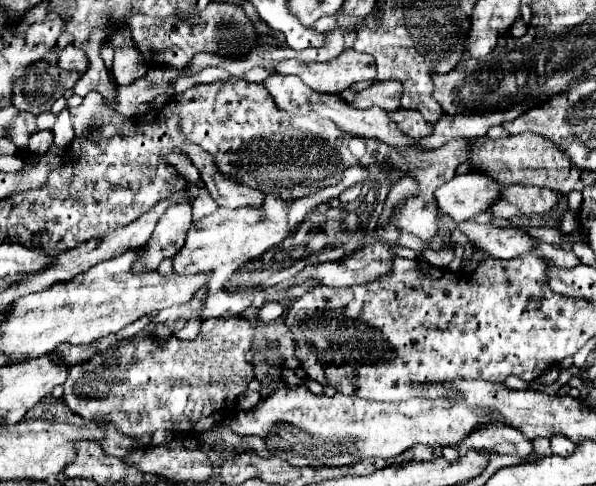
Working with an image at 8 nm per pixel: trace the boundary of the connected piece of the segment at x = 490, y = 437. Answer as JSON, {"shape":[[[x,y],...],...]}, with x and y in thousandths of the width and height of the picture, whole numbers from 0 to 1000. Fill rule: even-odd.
{"shape":[[[827,870],[827,874],[810,874],[807,883],[797,883],[780,903],[780,932],[787,928],[888,940],[894,936],[894,916],[891,907],[881,907],[881,899],[867,887],[867,879]]]}

